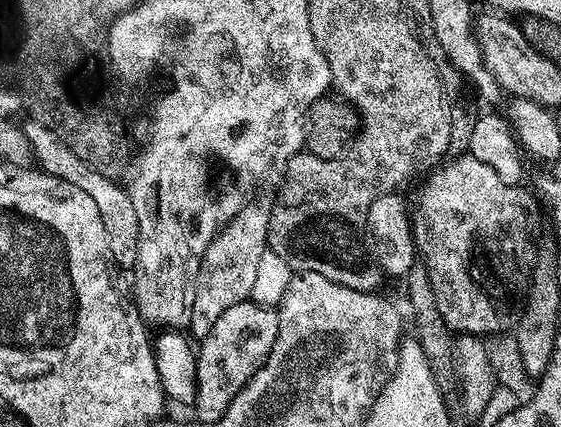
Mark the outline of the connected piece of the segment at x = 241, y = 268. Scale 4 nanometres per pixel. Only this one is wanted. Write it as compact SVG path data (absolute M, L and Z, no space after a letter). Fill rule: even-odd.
M245 204L238 211L238 215L234 215L228 220L228 224L216 234L216 238L206 247L198 267L196 283L192 287L192 303L188 307L186 329L189 334L192 332L196 339L202 339L210 331L210 327L214 327L214 323L218 323L221 315L228 308L234 307L234 303L242 303L251 298L258 259L262 256L262 251L268 248L268 215L269 210L265 206L263 209L260 205Z

